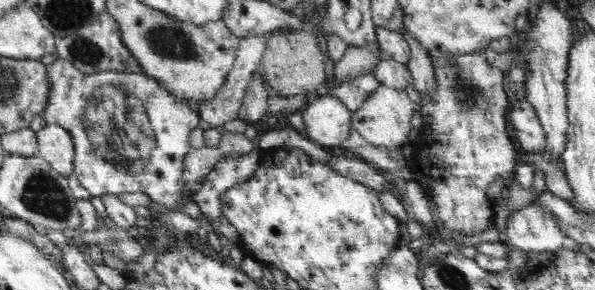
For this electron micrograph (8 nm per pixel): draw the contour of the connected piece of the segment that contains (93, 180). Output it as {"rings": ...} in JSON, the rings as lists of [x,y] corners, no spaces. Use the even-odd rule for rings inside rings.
{"rings":[[[57,56],[48,65],[51,82],[50,100],[42,113],[48,124],[59,124],[70,131],[75,144],[73,173],[78,182],[91,196],[122,194],[122,192],[146,192],[153,202],[169,209],[184,208],[185,182],[182,179],[182,164],[188,152],[189,136],[198,127],[199,113],[188,107],[188,103],[160,86],[152,75],[121,73],[114,71],[86,74],[78,70],[69,60]]]}

